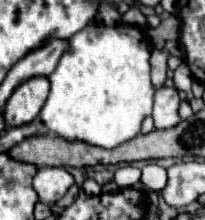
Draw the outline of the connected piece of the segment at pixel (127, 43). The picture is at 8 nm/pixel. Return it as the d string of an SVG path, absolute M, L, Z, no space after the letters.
M92 24L70 38L70 52L60 58L56 70L48 76L50 94L40 110L44 126L66 140L82 140L92 146L112 148L140 134L140 124L152 114L154 84L150 80L150 44L144 32L136 26L106 26Z

